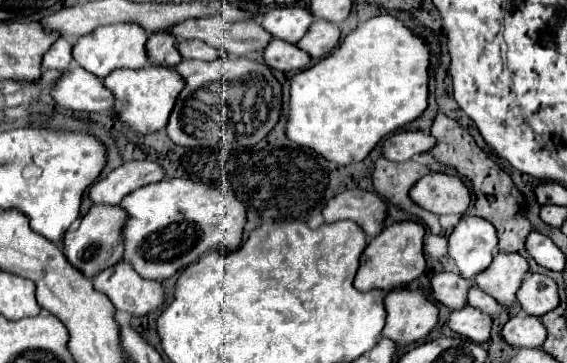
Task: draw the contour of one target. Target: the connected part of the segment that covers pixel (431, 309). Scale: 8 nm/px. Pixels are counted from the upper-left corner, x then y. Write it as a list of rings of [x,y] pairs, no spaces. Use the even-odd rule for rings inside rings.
[[[394,288],[384,304],[388,318],[382,336],[398,344],[422,340],[438,326],[438,304],[422,288]]]

